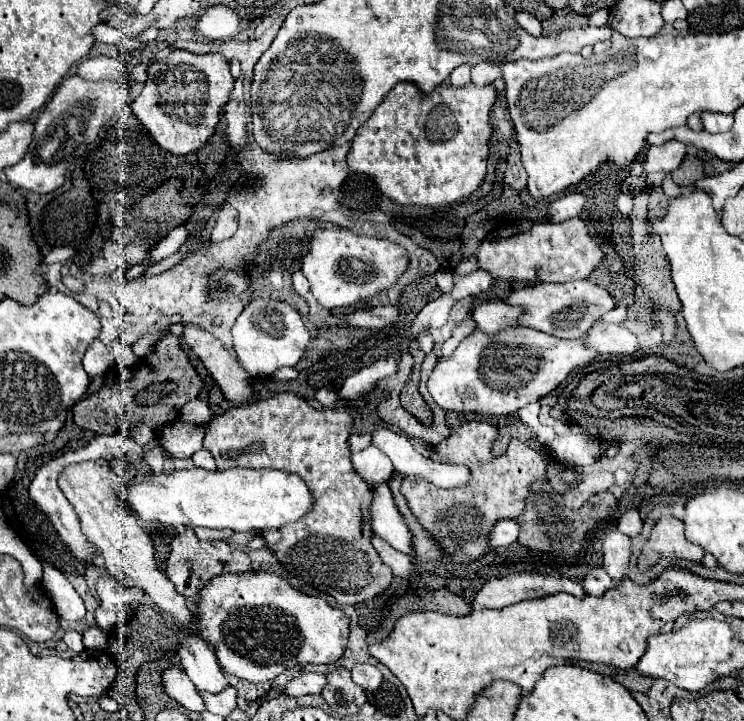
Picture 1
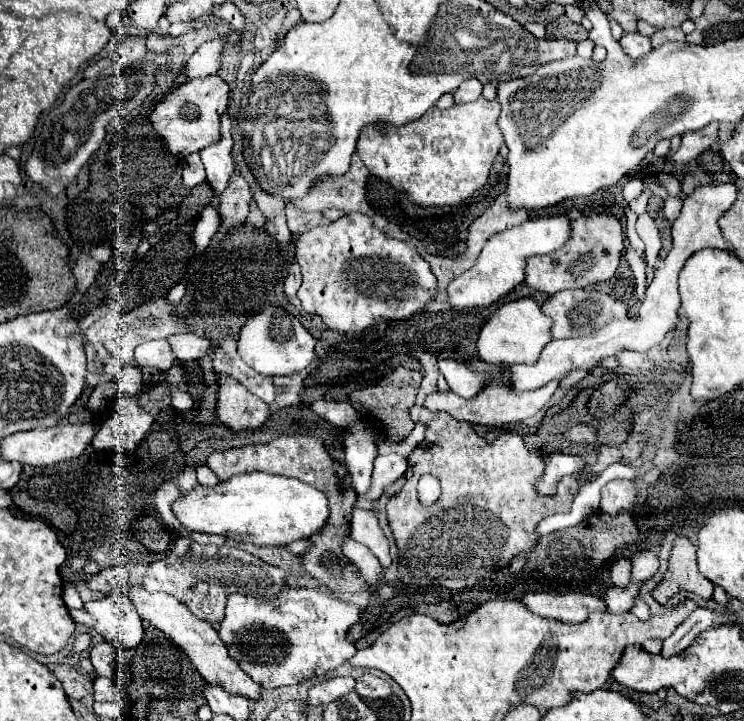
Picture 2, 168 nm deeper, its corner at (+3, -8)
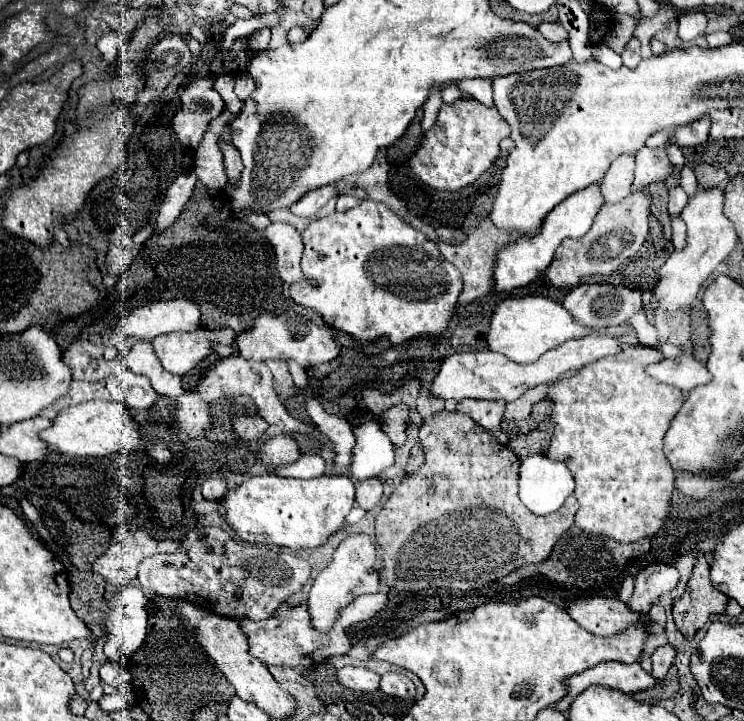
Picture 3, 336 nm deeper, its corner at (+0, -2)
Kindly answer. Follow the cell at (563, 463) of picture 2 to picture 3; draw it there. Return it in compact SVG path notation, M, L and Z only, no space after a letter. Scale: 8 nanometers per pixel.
M544 454L522 460L518 496L530 512L548 516L556 512L572 492L574 478L562 462L550 462Z

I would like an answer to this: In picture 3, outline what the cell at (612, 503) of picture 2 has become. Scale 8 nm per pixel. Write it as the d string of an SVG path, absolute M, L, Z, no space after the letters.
M624 346L618 354L602 358L590 366L584 366L570 378L558 380L548 386L548 400L552 400L550 418L556 422L546 456L550 460L564 462L574 480L574 496L580 502L574 524L588 534L602 534L616 542L638 542L640 538L652 538L658 534L670 510L670 498L674 490L674 470L662 452L662 438L684 402L684 392L662 384L646 374L646 366L664 360L662 352L650 346Z

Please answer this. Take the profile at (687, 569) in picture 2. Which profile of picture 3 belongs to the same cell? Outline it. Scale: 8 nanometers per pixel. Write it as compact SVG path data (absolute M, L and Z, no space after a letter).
M704 554L698 556L692 578L688 582L686 594L674 602L674 622L676 628L692 638L712 614L724 614L728 606L728 596L720 594L710 582L710 564Z

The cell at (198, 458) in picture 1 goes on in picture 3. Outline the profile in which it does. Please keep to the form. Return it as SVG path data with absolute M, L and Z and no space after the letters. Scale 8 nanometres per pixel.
M208 476L202 484L202 494L206 500L214 500L218 502L224 494L226 494L226 482L216 478L216 476Z

